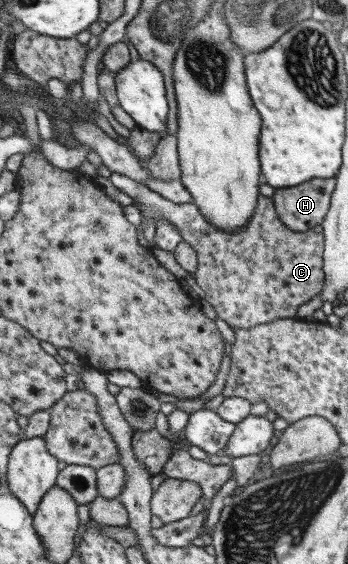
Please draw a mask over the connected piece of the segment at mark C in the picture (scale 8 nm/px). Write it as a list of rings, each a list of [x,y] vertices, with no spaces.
[[[112,172],[112,176],[110,176],[109,180],[112,181],[112,183],[120,189],[120,191],[124,191],[128,197],[132,197],[133,201],[135,201],[135,206],[141,211],[141,215],[144,215],[146,219],[152,219],[154,222],[156,222],[157,219],[167,219],[172,225],[174,225],[174,227],[177,227],[181,238],[188,243],[190,247],[193,247],[196,250],[198,268],[192,277],[194,277],[194,280],[198,286],[200,286],[200,288],[204,291],[204,295],[206,296],[205,299],[215,309],[217,317],[231,326],[231,328],[236,330],[255,331],[261,326],[272,323],[272,321],[276,321],[276,319],[284,320],[288,318],[296,318],[296,311],[298,311],[298,308],[302,304],[308,303],[311,299],[314,299],[314,297],[321,294],[323,291],[323,283],[325,281],[323,263],[323,227],[321,224],[318,224],[317,226],[312,227],[312,229],[303,232],[292,231],[289,227],[286,227],[286,225],[284,225],[282,220],[278,217],[273,198],[260,194],[260,197],[258,198],[258,205],[256,206],[252,217],[249,219],[249,222],[239,230],[227,232],[226,230],[219,230],[216,226],[213,226],[212,223],[210,223],[200,213],[199,207],[193,201],[183,204],[172,203],[169,199],[164,199],[160,194],[150,191],[148,186],[138,183],[125,175],[120,175],[119,173]]]

